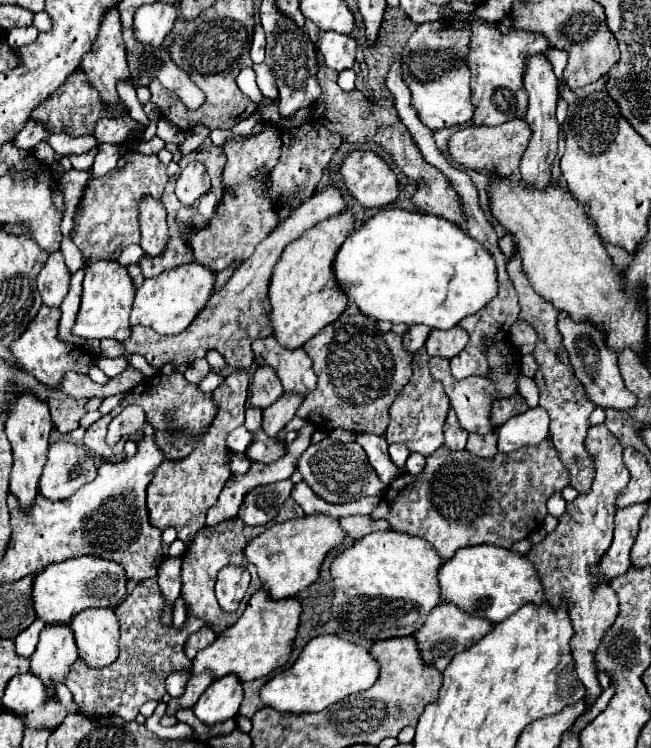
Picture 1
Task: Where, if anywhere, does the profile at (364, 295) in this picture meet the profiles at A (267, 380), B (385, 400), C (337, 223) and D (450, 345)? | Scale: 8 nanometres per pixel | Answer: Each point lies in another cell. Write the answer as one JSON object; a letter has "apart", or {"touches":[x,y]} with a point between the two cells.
{"A":"apart","B":{"touches":[360,311]},"C":{"touches":[332,270]},"D":{"touches":[445,329]}}

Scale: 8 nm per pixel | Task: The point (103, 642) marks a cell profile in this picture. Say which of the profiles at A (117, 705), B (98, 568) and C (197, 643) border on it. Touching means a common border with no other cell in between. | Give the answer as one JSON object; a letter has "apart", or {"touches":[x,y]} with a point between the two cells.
{"A":{"touches":[117,646]},"B":{"touches":[87,609]},"C":"apart"}

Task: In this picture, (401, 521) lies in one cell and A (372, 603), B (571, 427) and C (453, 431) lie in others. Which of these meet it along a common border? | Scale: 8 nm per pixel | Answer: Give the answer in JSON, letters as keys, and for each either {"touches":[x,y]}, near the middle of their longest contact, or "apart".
{"A":{"touches":[422,539]},"B":{"touches":[560,458]},"C":{"touches":[452,448]}}

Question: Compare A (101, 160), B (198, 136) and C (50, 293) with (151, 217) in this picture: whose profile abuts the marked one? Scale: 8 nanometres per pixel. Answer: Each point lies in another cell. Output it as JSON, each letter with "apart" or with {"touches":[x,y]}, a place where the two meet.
{"A":"apart","B":"apart","C":"apart"}

